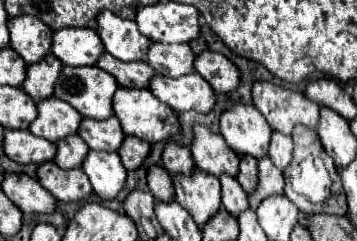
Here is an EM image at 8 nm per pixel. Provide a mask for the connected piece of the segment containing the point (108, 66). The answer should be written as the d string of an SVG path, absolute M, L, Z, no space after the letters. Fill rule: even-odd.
M104 53L98 59L98 67L108 71L110 75L114 75L116 81L128 89L144 89L144 87L148 87L152 75L156 75L156 71L152 71L152 67L148 67L148 63L144 63L144 61L124 63L108 53Z

